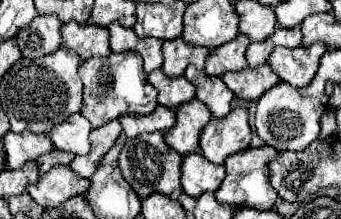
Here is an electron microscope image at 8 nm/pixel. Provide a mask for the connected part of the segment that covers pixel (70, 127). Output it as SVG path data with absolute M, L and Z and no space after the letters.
M72 113L60 125L54 125L50 131L50 139L56 149L70 151L74 155L86 155L90 151L90 135L92 127L82 113Z

